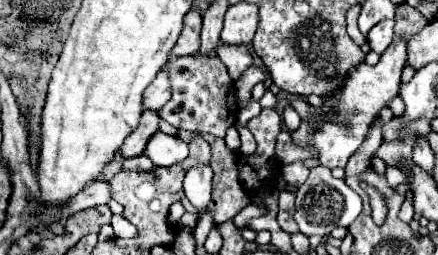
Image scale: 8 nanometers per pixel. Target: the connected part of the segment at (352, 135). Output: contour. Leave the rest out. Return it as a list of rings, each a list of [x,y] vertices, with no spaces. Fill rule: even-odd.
[[[394,37],[390,47],[382,53],[378,65],[358,63],[348,69],[342,89],[336,89],[332,97],[322,97],[322,105],[314,107],[306,99],[292,101],[292,107],[302,117],[302,125],[296,131],[290,131],[292,143],[296,147],[308,147],[316,151],[314,157],[322,167],[346,167],[350,155],[364,143],[372,123],[380,119],[380,111],[392,101],[400,91],[400,75],[406,63],[406,39]],[[334,107],[336,111],[330,111]],[[318,125],[318,127],[316,127]]]

